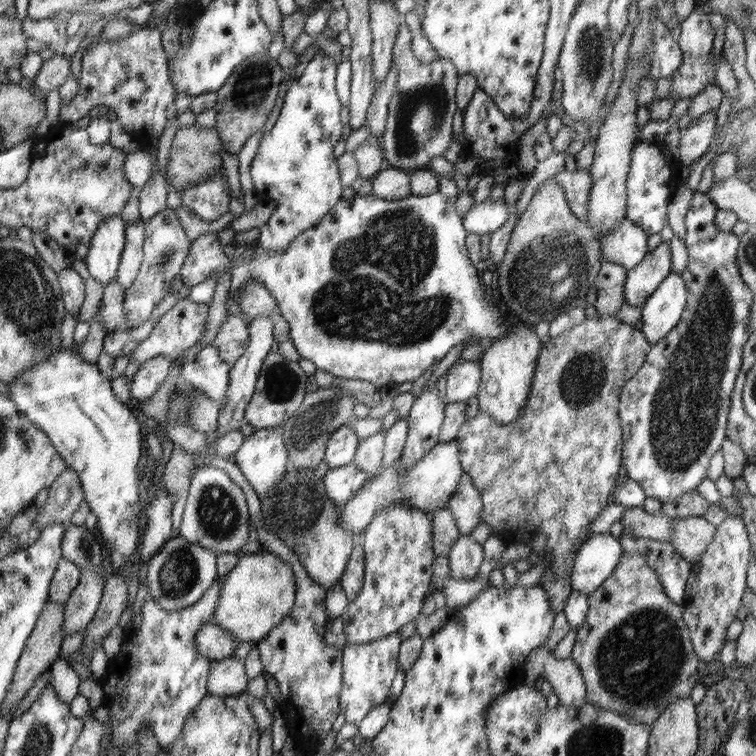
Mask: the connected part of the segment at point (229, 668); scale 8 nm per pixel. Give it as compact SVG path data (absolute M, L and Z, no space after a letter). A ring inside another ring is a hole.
M234 657L224 661L210 662L210 695L240 698L247 692L248 683L243 660Z

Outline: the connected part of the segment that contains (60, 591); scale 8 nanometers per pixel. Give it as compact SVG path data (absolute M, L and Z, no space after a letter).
M62 557L57 564L49 586L49 600L65 603L72 591L78 586L79 578L83 572L71 560Z

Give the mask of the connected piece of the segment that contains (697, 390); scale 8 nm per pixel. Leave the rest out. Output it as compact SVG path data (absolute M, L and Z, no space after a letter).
M696 194L690 202L690 208L686 214L686 235L685 246L688 254L688 266L684 272L681 272L688 286L688 306L678 326L672 329L660 342L652 344L645 364L641 366L636 374L623 386L621 396L619 396L619 410L622 422L622 428L625 430L625 467L627 475L636 482L641 483L645 490L646 496L659 500L662 504L666 502L676 502L683 494L688 494L697 490L698 485L708 476L708 464L710 458L714 456L714 452L718 452L718 448L724 442L724 432L726 428L726 416L729 416L729 410L732 408L732 394L734 380L741 373L741 364L743 361L743 353L746 342L750 336L750 318L752 317L752 306L754 295L750 287L742 280L738 263L739 238L732 232L724 232L718 230L715 224L715 216L718 208L713 200L707 195Z

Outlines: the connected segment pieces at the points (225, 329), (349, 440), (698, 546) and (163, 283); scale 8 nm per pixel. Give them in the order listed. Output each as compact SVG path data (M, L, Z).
M226 316L226 321L220 326L211 345L219 350L220 356L228 366L234 366L244 354L248 343L248 325L236 316Z
M342 425L340 429L329 438L325 449L324 462L329 468L340 468L352 463L360 442L359 436L348 425Z
M678 517L673 522L668 543L678 554L695 563L712 542L715 528L704 517Z
M168 207L146 221L144 231L141 268L139 268L138 276L132 286L125 291L123 300L125 326L130 328L142 326L154 314L156 304L168 294L170 284L172 284L172 280L176 280L176 276L184 264L184 258L188 254L188 248L190 248L176 212Z

